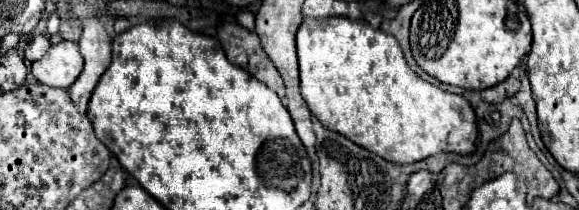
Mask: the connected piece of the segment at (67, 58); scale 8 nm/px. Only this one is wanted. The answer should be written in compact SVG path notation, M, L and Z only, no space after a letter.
M62 41L52 45L42 59L32 63L32 75L42 85L68 89L78 79L82 67L84 61L76 43Z

